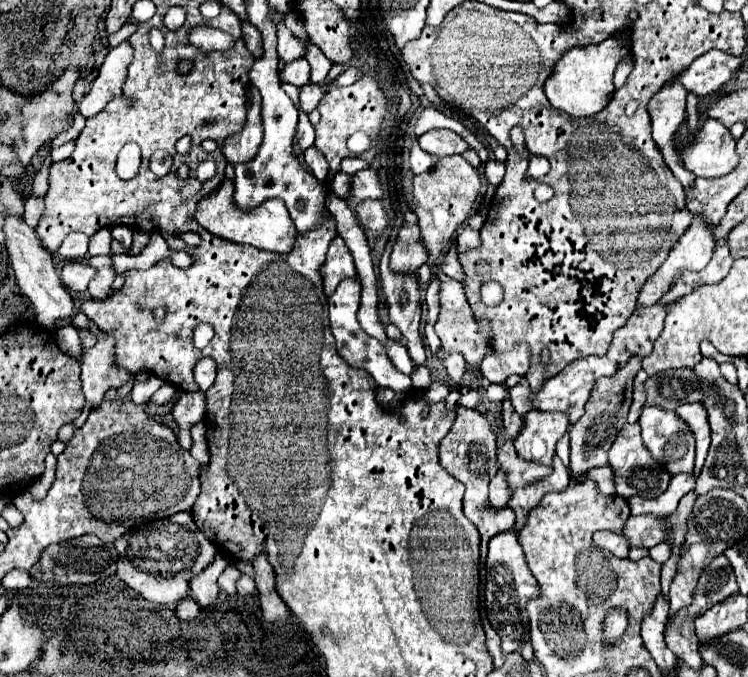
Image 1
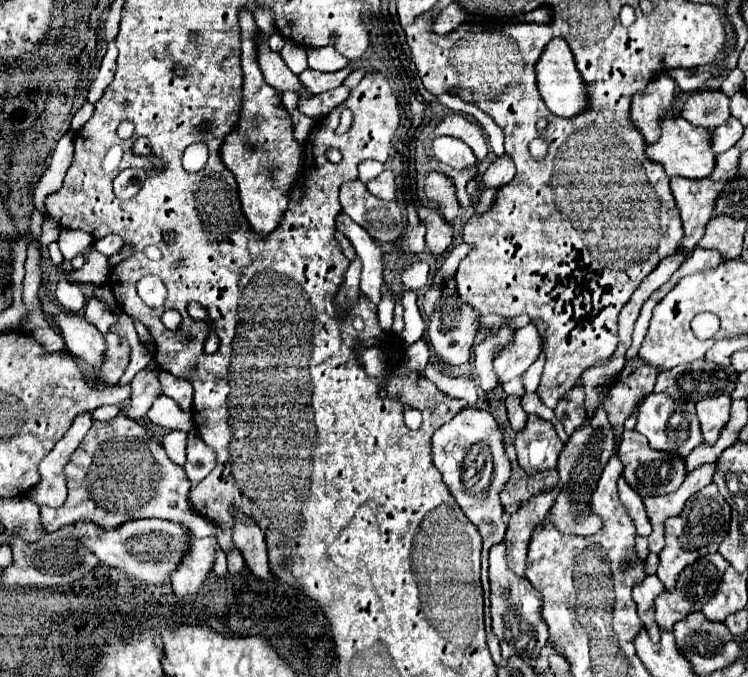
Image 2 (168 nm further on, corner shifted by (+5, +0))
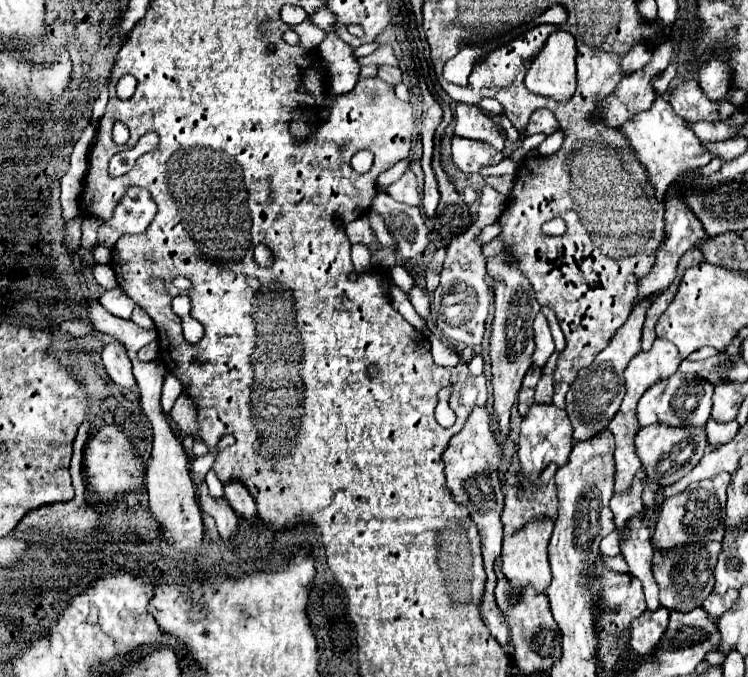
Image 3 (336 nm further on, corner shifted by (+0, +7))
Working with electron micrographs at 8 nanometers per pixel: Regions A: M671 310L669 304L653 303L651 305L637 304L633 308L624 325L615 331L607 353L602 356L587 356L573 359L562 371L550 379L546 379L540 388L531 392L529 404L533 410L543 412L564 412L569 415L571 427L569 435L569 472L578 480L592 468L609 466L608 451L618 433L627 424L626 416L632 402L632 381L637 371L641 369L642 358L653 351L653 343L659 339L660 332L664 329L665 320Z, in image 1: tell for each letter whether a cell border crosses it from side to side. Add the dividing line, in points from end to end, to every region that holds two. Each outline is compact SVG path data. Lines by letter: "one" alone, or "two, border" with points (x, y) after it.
A: two, border (641, 358), (634, 354), (614, 374), (598, 378), (591, 388), (583, 412), (571, 424)

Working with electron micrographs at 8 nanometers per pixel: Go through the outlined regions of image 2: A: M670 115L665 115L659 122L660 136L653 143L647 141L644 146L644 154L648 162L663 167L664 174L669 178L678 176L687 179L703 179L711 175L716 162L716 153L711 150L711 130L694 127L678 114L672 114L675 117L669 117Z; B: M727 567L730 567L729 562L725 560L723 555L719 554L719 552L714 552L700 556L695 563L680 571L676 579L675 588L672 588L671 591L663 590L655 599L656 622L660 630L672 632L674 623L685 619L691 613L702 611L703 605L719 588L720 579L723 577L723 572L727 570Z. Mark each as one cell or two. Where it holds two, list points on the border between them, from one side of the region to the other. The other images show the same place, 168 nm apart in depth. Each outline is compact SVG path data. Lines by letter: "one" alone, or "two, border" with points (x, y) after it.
A: one
B: one

